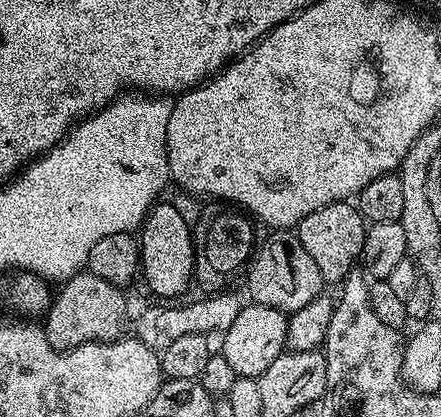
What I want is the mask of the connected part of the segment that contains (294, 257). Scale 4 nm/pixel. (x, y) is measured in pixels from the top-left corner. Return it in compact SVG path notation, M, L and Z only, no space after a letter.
M280 228L269 234L272 235L264 243L259 243L247 267L248 290L252 293L251 301L255 305L278 308L289 315L298 308L306 308L306 304L310 304L310 300L314 300L325 289L326 283L322 272L318 272L318 264L314 264L310 252L302 248L295 233Z

